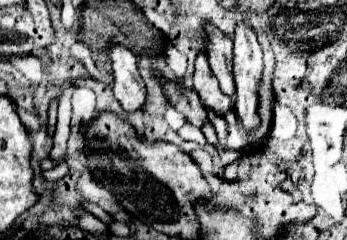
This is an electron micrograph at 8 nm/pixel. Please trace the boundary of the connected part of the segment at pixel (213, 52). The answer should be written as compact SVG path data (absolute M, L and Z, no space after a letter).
M206 25L206 31L210 35L210 47L208 47L208 61L214 77L220 81L222 93L232 97L236 93L234 85L234 51L232 51L232 39L222 35L212 25Z

